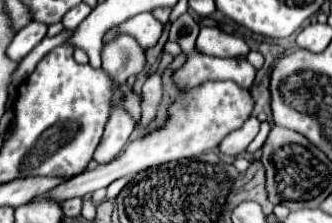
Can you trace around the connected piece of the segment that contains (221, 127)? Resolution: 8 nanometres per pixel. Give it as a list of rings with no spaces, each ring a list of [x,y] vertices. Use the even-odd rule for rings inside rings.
[[[205,81],[203,85],[193,87],[181,99],[177,99],[175,105],[171,105],[165,127],[161,127],[153,133],[147,133],[141,139],[135,139],[133,143],[127,145],[127,149],[115,161],[111,161],[107,165],[97,165],[93,171],[75,175],[67,183],[49,191],[47,197],[55,199],[55,201],[83,197],[97,189],[109,187],[113,181],[117,181],[121,177],[137,175],[145,169],[151,169],[155,165],[163,165],[169,161],[193,158],[207,149],[213,149],[215,145],[219,145],[219,141],[223,141],[223,137],[227,133],[239,129],[251,115],[251,109],[253,109],[253,99],[247,89],[241,89],[233,81]]]

